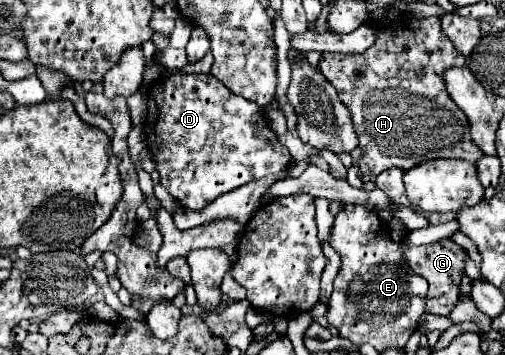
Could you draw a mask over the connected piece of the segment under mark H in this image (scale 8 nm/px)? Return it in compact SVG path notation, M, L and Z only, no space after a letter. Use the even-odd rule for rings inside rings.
M437 17L406 18L405 23L399 23L399 27L379 27L375 43L363 53L323 53L323 59L319 61L321 73L325 73L325 77L335 85L341 101L353 113L359 147L363 149L363 159L359 165L367 165L377 175L389 167L399 167L405 171L437 157L457 157L475 163L479 157L483 157L483 153L473 145L469 137L467 117L447 95L443 81L443 73L455 67L457 59L459 65L465 65L467 59L457 53L453 43L441 33L441 23Z

